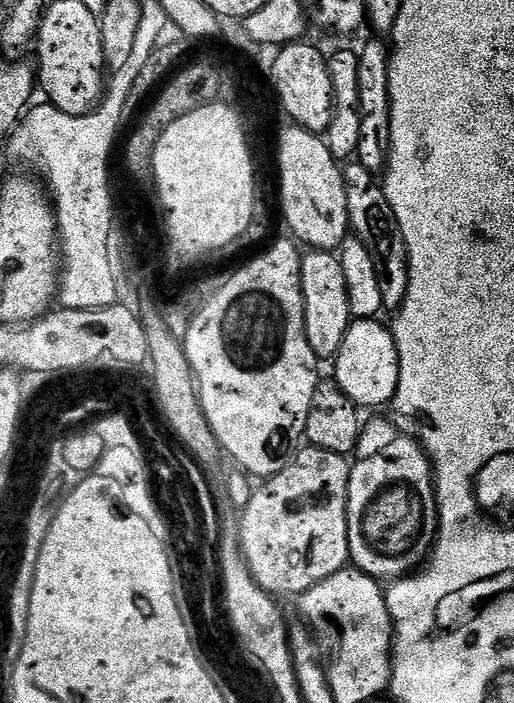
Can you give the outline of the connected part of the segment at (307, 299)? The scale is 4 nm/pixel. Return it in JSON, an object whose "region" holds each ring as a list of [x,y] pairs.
{"region":[[[305,251],[300,261],[300,277],[304,295],[306,338],[310,342],[310,350],[314,350],[314,354],[321,361],[331,361],[340,353],[342,338],[346,338],[346,330],[354,319],[346,290],[346,274],[342,274],[339,255],[335,251]]]}

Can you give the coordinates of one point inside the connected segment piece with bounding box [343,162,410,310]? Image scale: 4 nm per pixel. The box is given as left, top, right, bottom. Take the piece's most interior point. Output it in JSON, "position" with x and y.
{"position":[371,218]}

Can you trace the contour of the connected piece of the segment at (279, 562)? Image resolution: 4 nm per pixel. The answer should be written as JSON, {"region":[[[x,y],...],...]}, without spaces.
{"region":[[[304,446],[276,476],[267,477],[243,505],[244,517],[238,520],[240,551],[258,586],[273,597],[298,598],[318,582],[338,574],[349,563],[348,483],[352,465],[349,457],[330,454],[330,450]]]}

